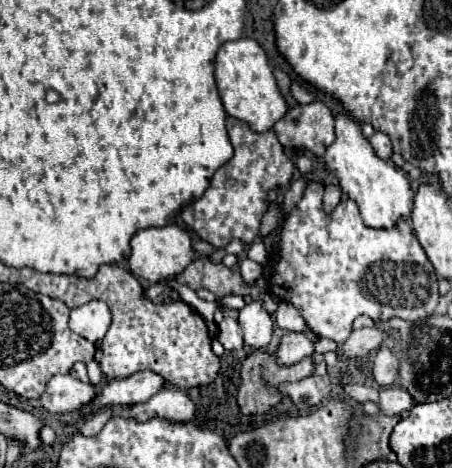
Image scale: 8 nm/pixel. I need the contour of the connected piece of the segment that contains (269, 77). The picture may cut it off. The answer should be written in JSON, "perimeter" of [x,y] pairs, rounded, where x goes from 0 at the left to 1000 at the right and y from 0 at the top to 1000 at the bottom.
{"perimeter":[[[522,83],[487,100],[478,118],[478,182],[500,241],[540,259],[566,284],[602,276],[602,267],[633,241],[633,216],[615,194],[593,122],[562,83]]]}

